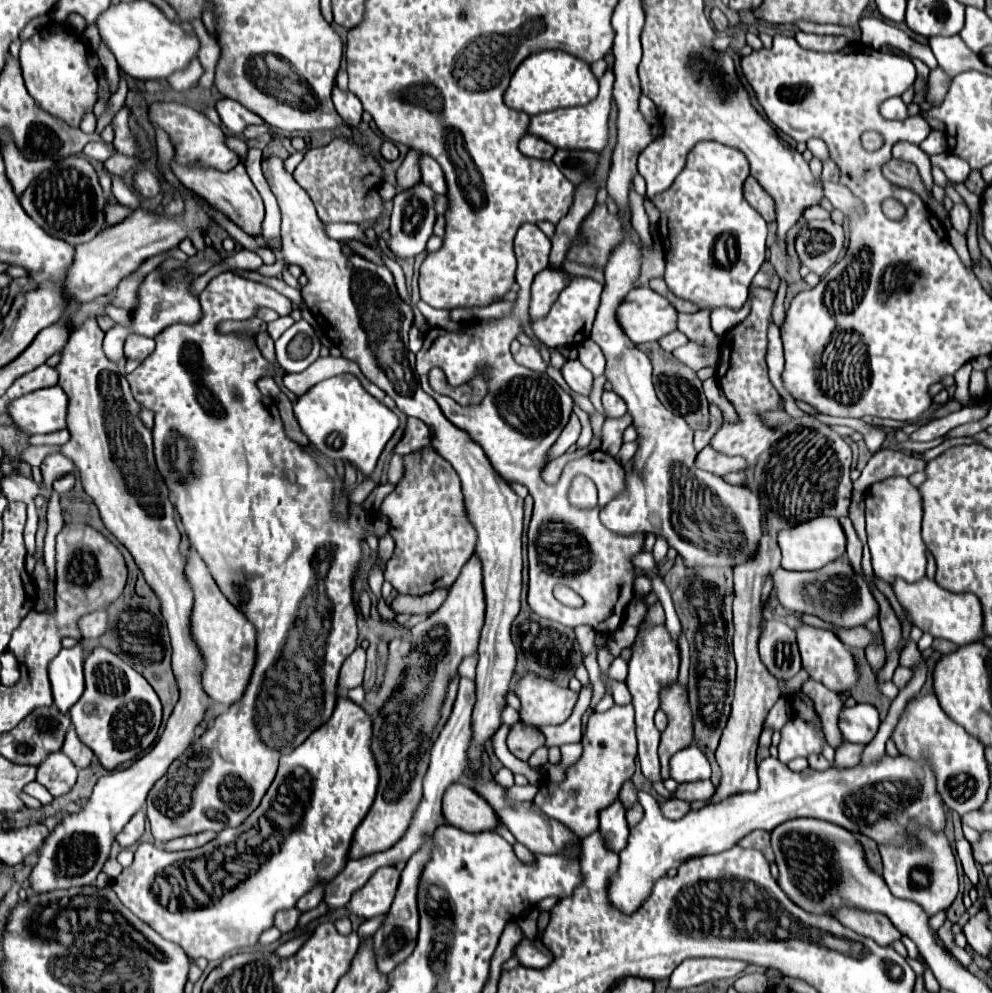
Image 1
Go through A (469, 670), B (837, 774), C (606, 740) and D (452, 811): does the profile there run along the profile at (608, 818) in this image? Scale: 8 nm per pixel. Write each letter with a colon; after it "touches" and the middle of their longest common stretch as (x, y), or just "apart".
A: apart
B: touches (625, 842)
C: touches (604, 809)
D: apart

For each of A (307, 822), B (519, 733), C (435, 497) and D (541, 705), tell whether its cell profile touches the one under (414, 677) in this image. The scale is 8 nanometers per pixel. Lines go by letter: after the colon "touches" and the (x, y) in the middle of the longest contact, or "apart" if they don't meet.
A: touches (377, 786)
B: apart
C: touches (460, 569)
D: apart

